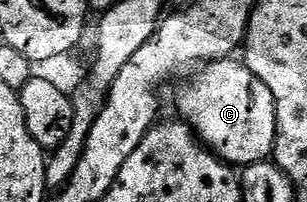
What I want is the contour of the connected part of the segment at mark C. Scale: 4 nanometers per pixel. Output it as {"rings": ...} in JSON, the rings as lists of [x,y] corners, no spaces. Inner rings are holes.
{"rings":[[[238,58],[206,64],[175,95],[178,118],[195,132],[198,142],[218,159],[242,169],[272,158],[277,109],[273,93]]]}

